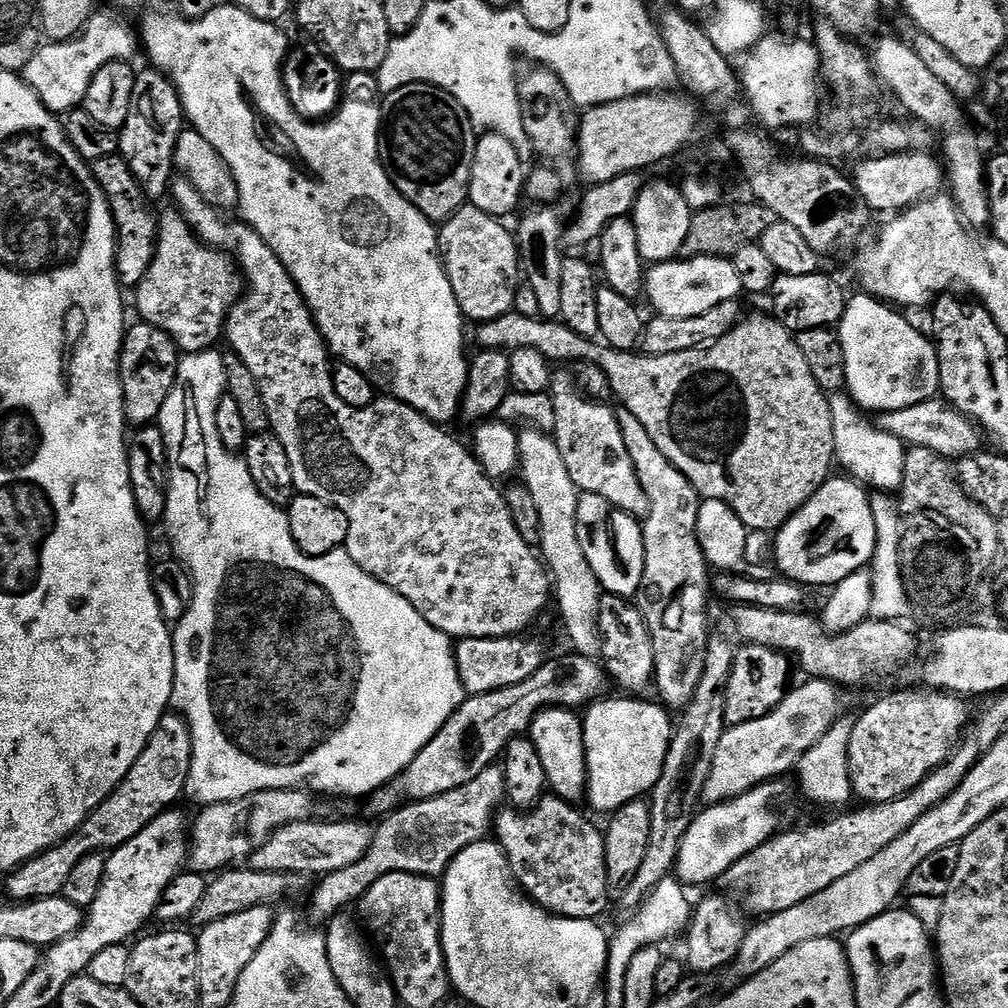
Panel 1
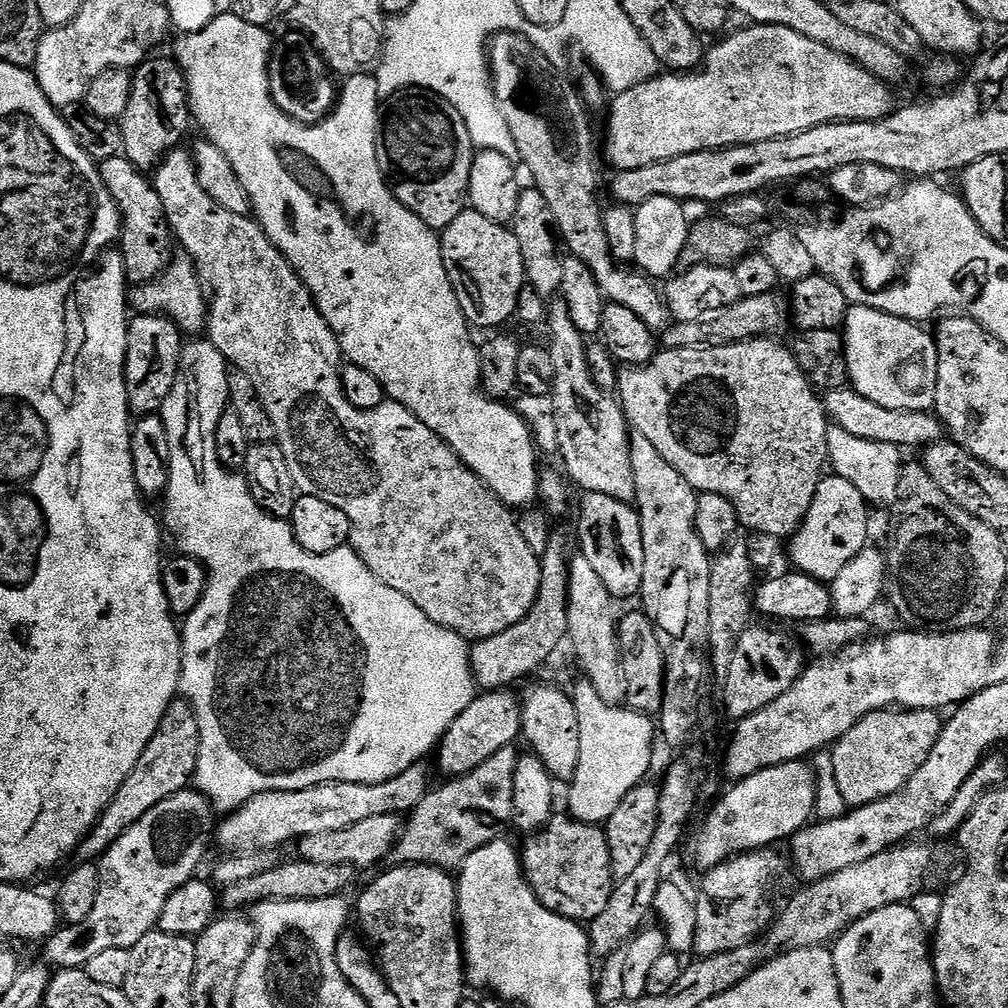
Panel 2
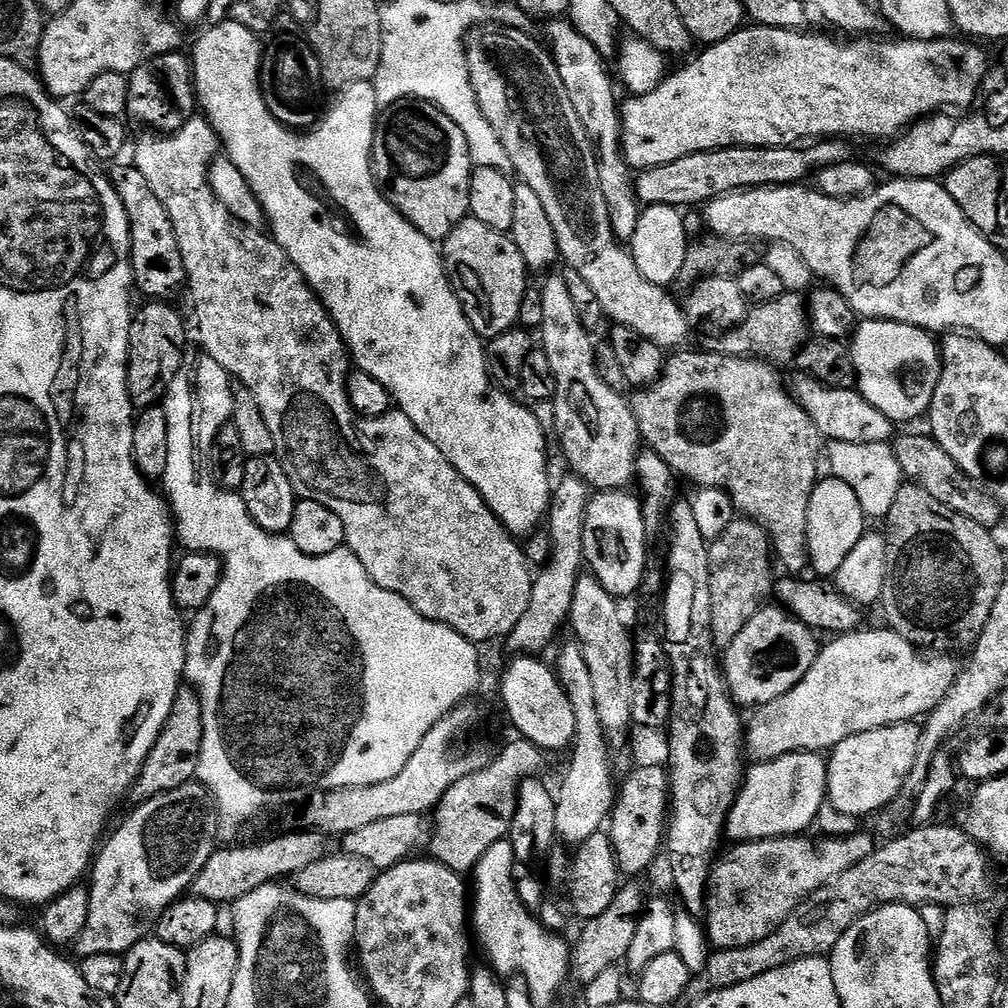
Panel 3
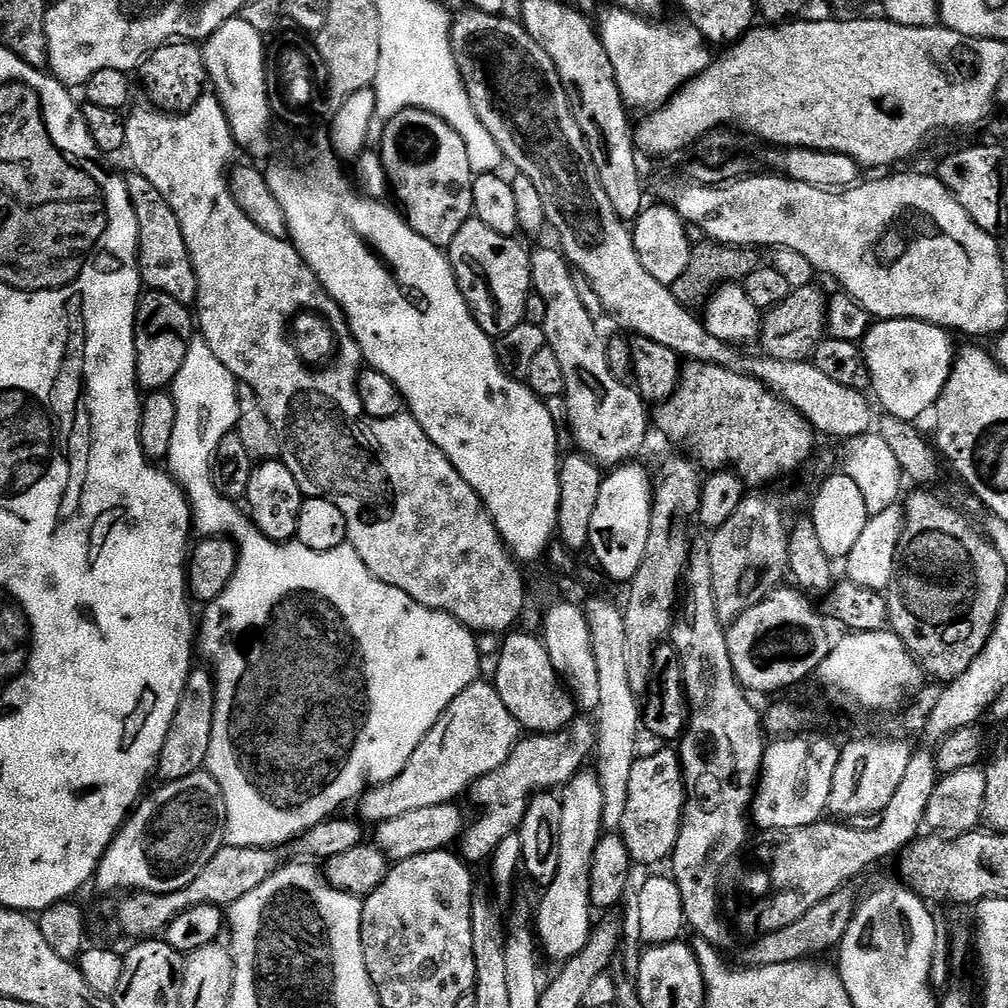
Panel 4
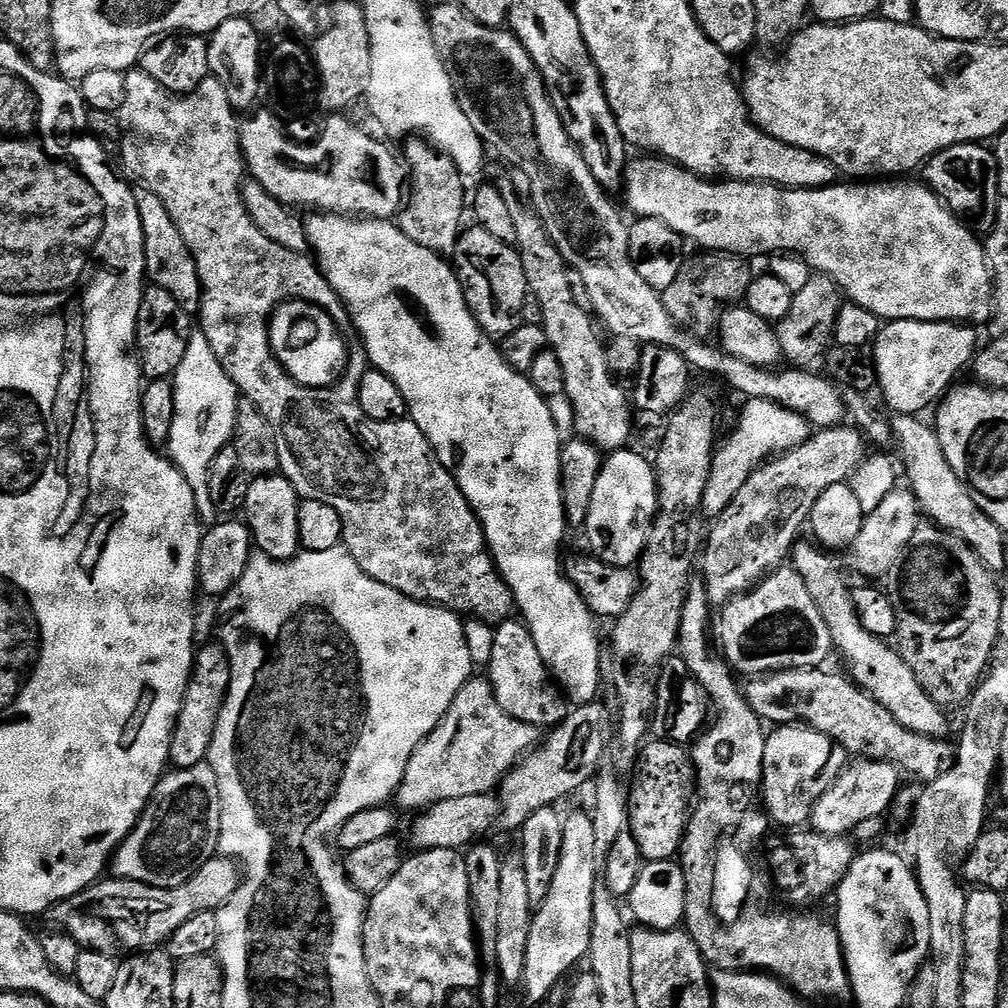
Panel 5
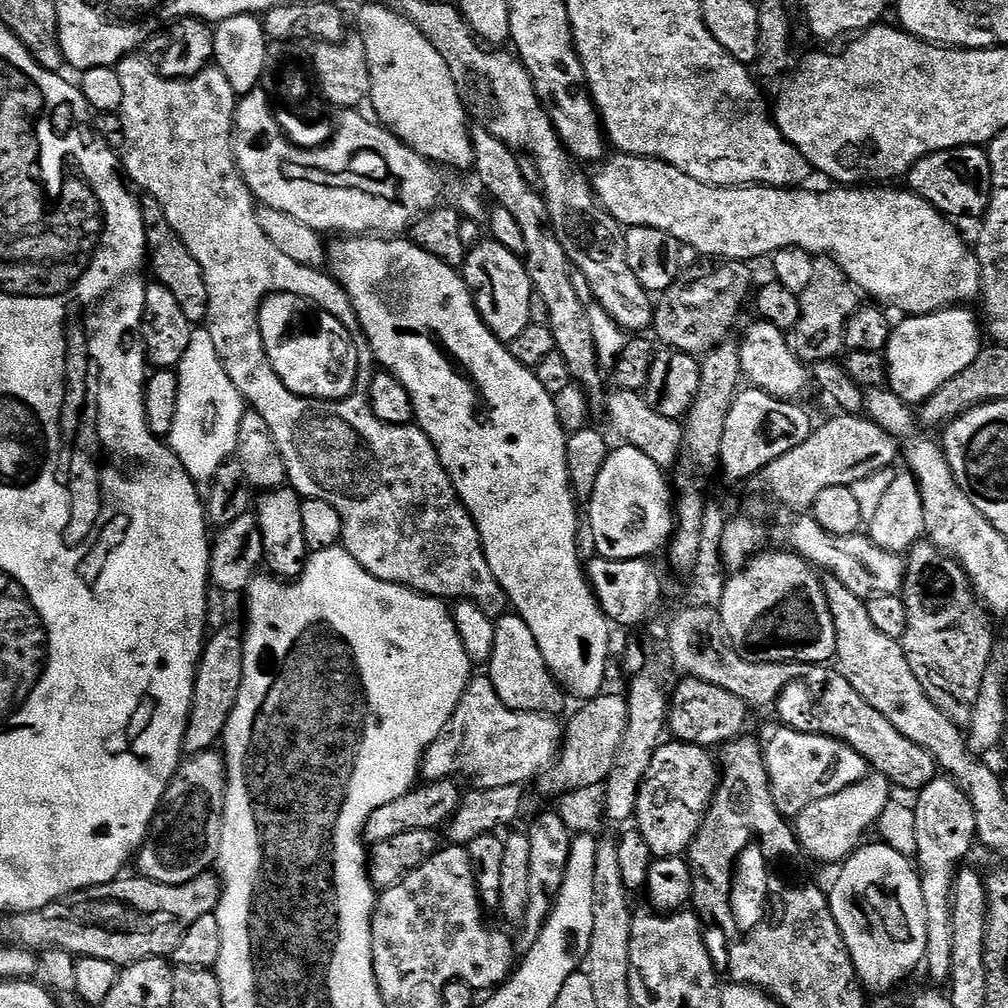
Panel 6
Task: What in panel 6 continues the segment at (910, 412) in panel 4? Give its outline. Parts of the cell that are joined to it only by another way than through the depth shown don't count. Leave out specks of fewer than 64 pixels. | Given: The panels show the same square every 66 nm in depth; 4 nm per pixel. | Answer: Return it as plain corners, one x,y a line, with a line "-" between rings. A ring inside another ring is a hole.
964,306
941,308
925,316
908,316
893,327
886,349
887,387
898,394
898,398
913,406
923,405
939,388
946,386
950,378
962,374
962,370
978,358
982,350
982,324
977,313
975,316
968,310

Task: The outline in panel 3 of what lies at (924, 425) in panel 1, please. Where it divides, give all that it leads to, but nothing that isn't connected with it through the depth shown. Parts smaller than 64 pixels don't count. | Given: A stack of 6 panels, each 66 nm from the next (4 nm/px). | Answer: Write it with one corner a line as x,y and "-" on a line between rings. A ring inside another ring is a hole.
807,374
797,375
794,395
829,441
858,442
859,444
887,444
893,439
894,421
882,414
859,391
850,388
831,388

